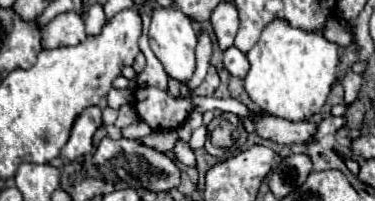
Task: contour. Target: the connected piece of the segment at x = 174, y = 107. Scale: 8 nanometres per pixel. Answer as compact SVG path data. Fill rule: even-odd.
M210 66L206 80L198 88L190 88L188 82L176 82L174 78L168 78L166 90L156 88L156 86L140 86L134 92L134 108L140 116L140 120L146 122L152 130L176 130L188 118L188 114L194 110L192 100L196 96L212 96L214 90L218 88L218 84L220 84L220 78L218 78L216 66ZM182 86L184 86L184 90L182 90Z

